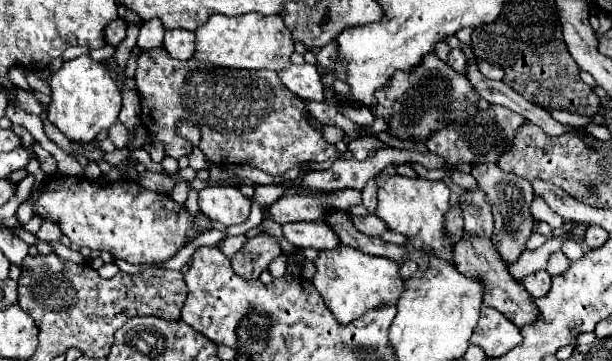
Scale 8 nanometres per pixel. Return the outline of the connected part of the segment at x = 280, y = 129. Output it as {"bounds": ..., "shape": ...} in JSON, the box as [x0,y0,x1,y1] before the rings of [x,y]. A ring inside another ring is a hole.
{"bounds":[135,48,337,174],"shape":[[[153,48],[143,52],[137,58],[135,86],[141,100],[141,120],[147,130],[165,144],[165,156],[179,160],[183,154],[191,152],[191,142],[177,134],[177,122],[193,122],[201,130],[199,148],[207,156],[209,162],[219,166],[231,164],[249,164],[267,174],[283,174],[289,168],[295,168],[299,162],[325,162],[333,158],[337,148],[327,144],[323,136],[305,120],[309,112],[301,98],[291,94],[277,72],[273,70],[237,70],[237,68],[221,68],[201,62],[197,58],[189,60],[173,60],[161,48]]]}

